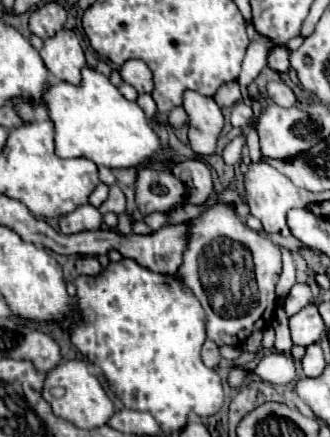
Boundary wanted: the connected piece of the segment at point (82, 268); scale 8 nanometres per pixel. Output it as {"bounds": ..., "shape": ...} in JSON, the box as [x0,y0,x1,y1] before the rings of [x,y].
{"bounds":[76,257,102,275],"shape":[[[80,257],[76,261],[76,271],[80,275],[98,275],[102,271],[102,267],[94,257]]]}

